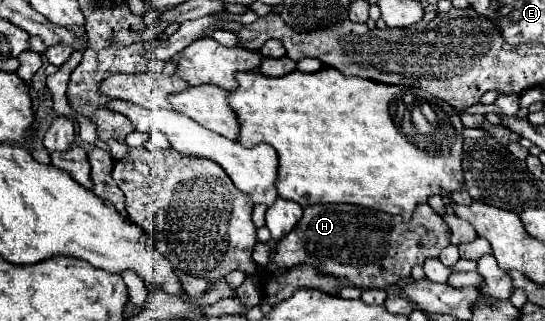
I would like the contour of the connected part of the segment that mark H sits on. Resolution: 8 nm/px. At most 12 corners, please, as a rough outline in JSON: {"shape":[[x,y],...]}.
{"shape":[[428,203],[408,223],[356,205],[312,205],[278,241],[306,263],[386,289],[450,245]]}

